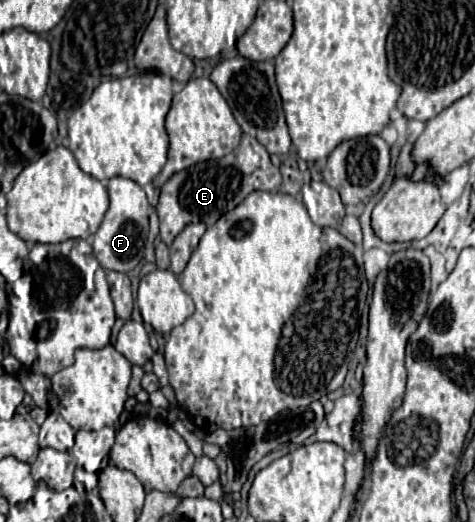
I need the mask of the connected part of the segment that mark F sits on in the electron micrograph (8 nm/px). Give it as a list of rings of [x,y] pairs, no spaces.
[[[115,176],[107,182],[107,188],[111,204],[99,230],[93,234],[93,252],[105,270],[129,272],[145,256],[145,240],[149,232],[149,202],[145,190],[129,178]]]

